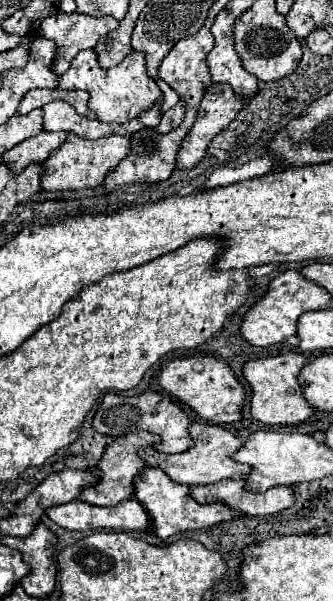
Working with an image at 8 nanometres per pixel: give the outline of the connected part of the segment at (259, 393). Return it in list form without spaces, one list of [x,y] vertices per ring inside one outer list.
[[[285,352],[279,356],[271,356],[271,358],[249,360],[245,364],[243,374],[253,388],[251,416],[255,420],[269,424],[269,426],[299,424],[317,412],[317,408],[313,404],[307,404],[307,400],[303,400],[303,386],[299,384],[299,378],[297,378],[307,362],[309,362],[309,356],[305,356],[303,352]]]

